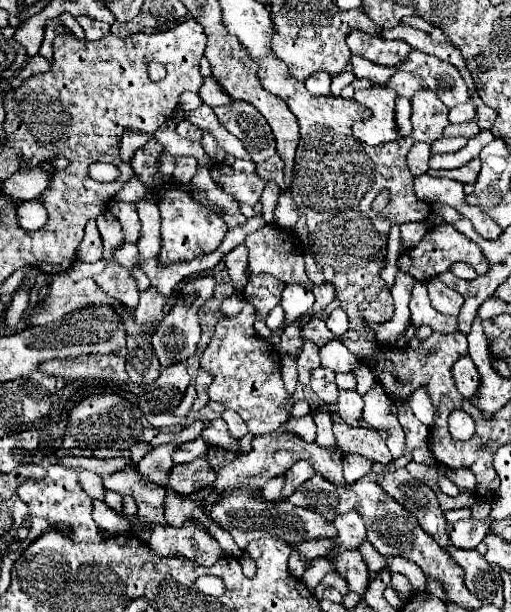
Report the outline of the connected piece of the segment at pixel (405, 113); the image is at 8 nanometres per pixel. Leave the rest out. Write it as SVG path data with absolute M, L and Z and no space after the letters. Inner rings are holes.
M397 97L397 107L395 107L395 120L400 134L400 123L411 123L411 102L405 97Z

